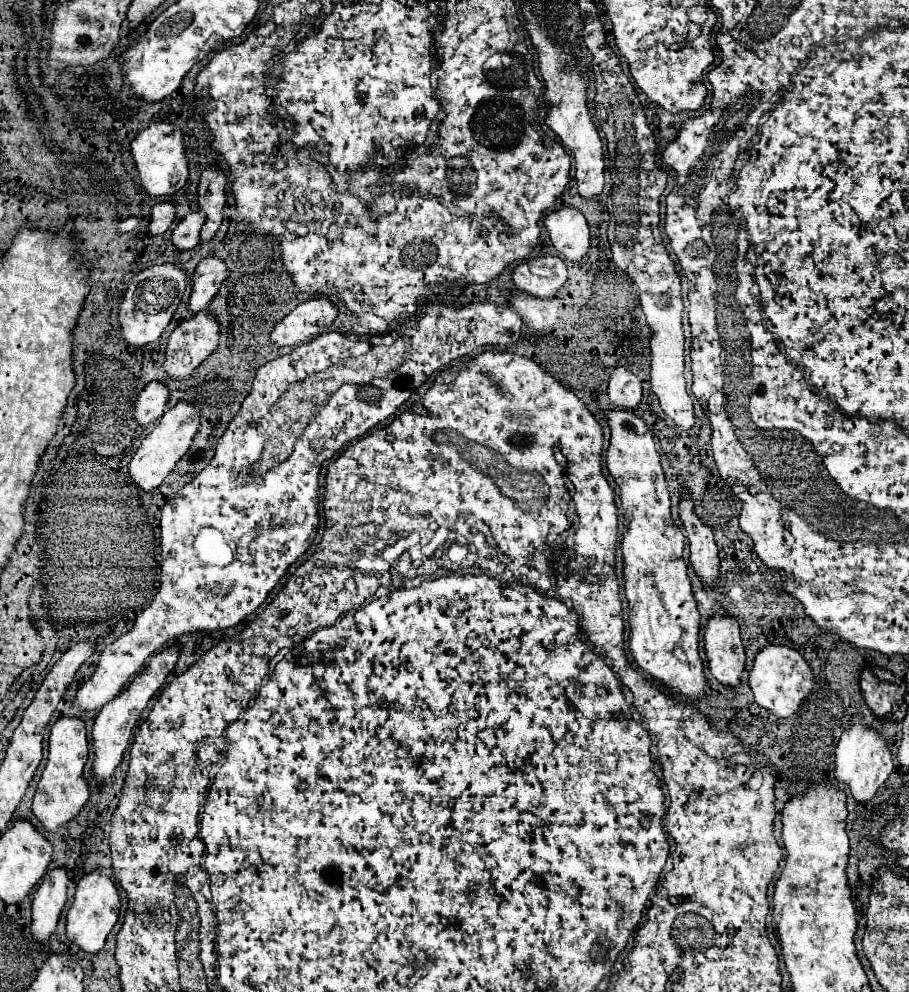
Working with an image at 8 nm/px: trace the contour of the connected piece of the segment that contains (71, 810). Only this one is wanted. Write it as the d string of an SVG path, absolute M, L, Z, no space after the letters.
M59 717L51 727L49 735L49 757L43 775L37 783L37 793L33 797L31 811L41 821L47 831L55 831L67 821L71 821L89 799L89 787L83 769L89 759L89 745L85 723L79 717Z

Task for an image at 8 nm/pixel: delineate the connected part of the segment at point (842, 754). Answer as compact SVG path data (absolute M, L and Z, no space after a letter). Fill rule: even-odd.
M853 725L841 735L837 749L835 749L835 777L839 783L845 783L849 787L855 801L859 803L871 801L877 789L887 781L891 769L893 769L891 753L885 745L885 739L879 737L875 731L863 725Z

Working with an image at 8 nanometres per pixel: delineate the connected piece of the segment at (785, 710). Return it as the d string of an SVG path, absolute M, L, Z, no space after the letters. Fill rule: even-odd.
M769 645L769 647L763 647L755 657L751 677L749 677L749 687L755 695L757 705L777 713L779 717L789 717L797 711L801 701L815 687L815 677L807 661L801 657L801 653L785 645Z

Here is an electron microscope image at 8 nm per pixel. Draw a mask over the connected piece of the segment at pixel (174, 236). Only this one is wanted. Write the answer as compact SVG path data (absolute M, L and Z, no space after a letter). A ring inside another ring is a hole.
M189 213L187 217L183 217L171 233L171 243L175 245L175 249L177 251L193 249L199 243L199 231L203 223L205 223L203 213Z

